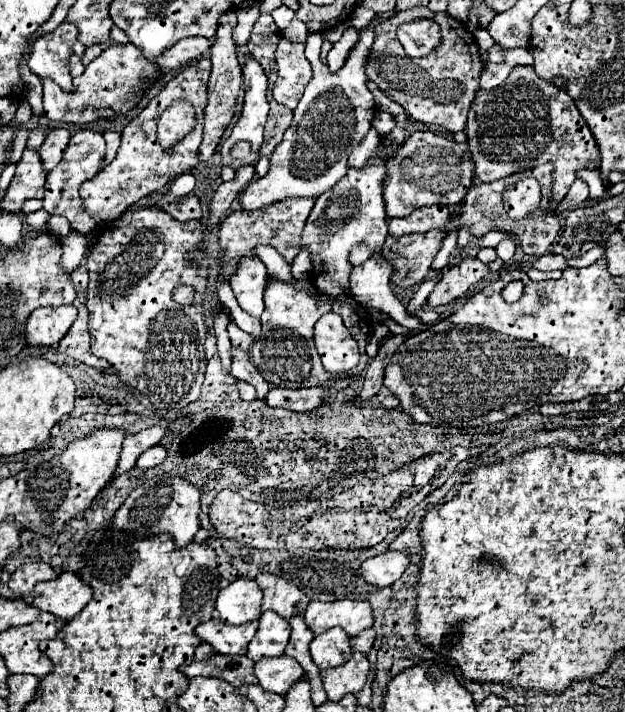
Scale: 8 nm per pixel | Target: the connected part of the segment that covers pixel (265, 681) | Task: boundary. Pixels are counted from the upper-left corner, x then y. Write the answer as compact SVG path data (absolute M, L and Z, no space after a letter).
M287 655L281 657L269 657L255 663L255 675L259 679L259 685L271 693L287 695L287 691L303 679L305 671L299 667L299 663Z

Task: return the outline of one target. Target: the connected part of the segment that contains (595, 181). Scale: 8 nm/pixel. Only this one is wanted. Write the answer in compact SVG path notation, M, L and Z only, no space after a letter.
M583 169L581 173L579 173L579 177L583 179L583 181L587 181L587 185L589 185L589 199L593 199L593 201L599 201L599 199L603 199L603 195L605 195L605 185L603 185L603 181L601 181L601 177L599 177L599 169Z

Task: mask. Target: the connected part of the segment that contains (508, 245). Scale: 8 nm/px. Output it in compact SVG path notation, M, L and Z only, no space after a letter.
M505 239L505 241L501 241L501 243L499 243L495 249L497 249L497 255L499 255L499 259L507 263L507 261L513 257L513 253L515 253L515 243Z

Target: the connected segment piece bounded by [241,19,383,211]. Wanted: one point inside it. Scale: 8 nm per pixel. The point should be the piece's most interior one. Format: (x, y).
(336, 110)

